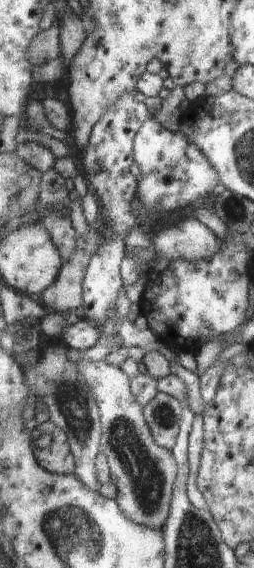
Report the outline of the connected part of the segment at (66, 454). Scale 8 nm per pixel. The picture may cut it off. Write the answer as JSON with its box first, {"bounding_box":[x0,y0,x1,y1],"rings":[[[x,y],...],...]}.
{"bounding_box":[33,419,77,474],"rings":[[[51,419],[40,424],[33,432],[35,437],[41,434],[52,435],[52,446],[41,449],[36,447],[37,458],[41,464],[51,472],[60,474],[76,474],[77,459],[74,455],[68,433]]]}

